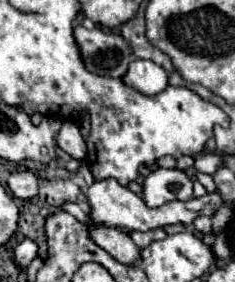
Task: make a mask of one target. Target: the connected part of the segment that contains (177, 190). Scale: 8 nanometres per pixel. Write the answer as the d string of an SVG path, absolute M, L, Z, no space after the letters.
M154 169L142 185L142 199L148 207L160 207L168 201L188 201L192 197L192 181L182 169Z

